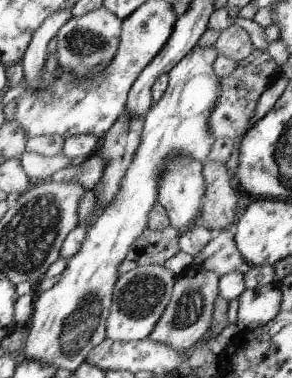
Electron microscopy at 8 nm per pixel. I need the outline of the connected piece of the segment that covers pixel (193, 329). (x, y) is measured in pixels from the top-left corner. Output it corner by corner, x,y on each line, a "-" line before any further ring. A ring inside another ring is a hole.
190,266
176,277
165,310
155,323
147,339
162,344
175,352
193,345
211,326
214,300
218,297
219,276
201,267

